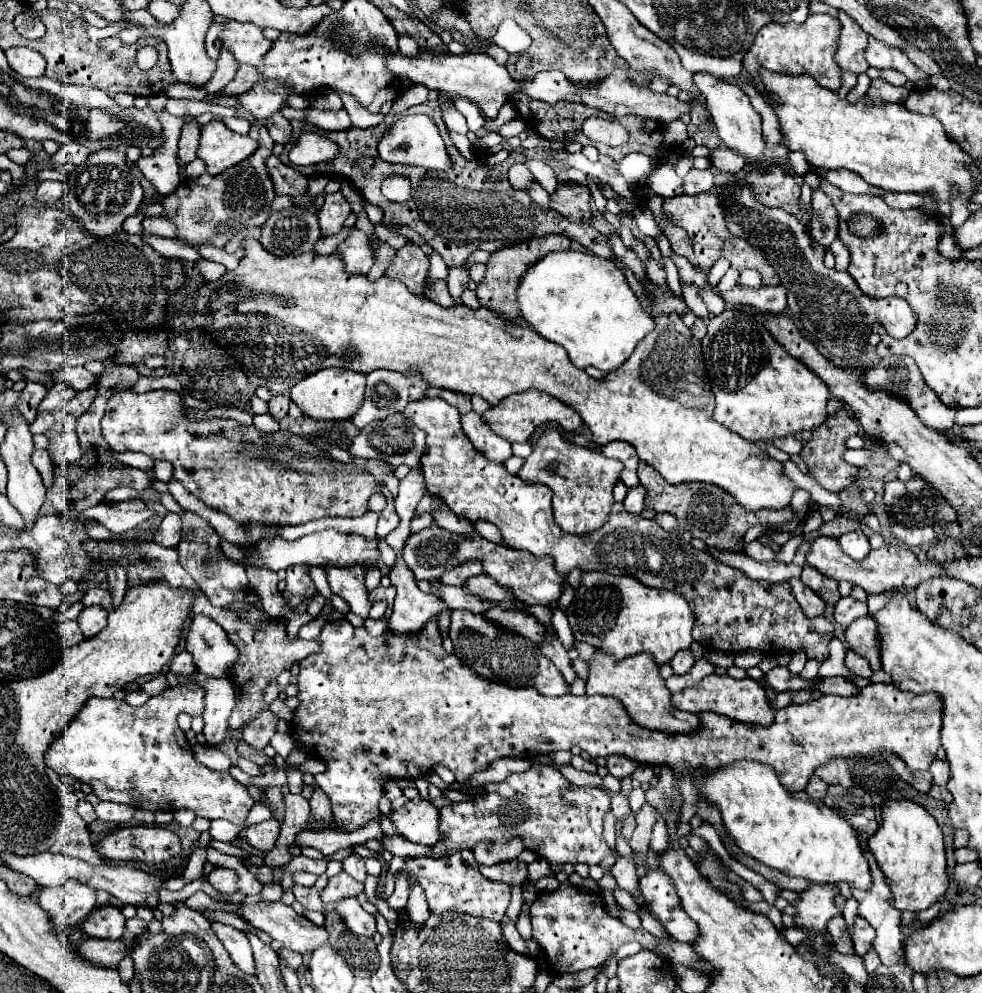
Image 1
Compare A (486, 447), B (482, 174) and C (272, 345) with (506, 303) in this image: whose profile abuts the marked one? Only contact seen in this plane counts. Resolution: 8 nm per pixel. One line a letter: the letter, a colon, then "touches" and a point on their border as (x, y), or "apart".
A: apart
B: touches (533, 239)
C: touches (493, 312)

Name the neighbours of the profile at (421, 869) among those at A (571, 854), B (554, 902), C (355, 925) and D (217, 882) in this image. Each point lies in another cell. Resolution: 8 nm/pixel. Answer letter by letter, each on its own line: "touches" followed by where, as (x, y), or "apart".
A: touches (457, 851)
B: apart
C: apart
D: apart

